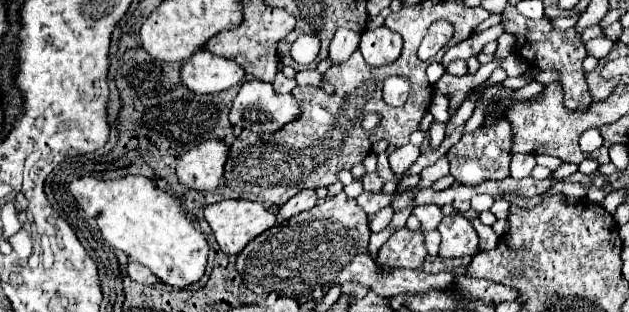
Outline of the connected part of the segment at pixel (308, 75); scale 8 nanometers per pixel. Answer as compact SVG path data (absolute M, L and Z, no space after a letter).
M305 69L297 73L297 83L299 85L309 85L309 87L319 87L325 91L331 91L331 85L323 79L323 75L317 69Z

